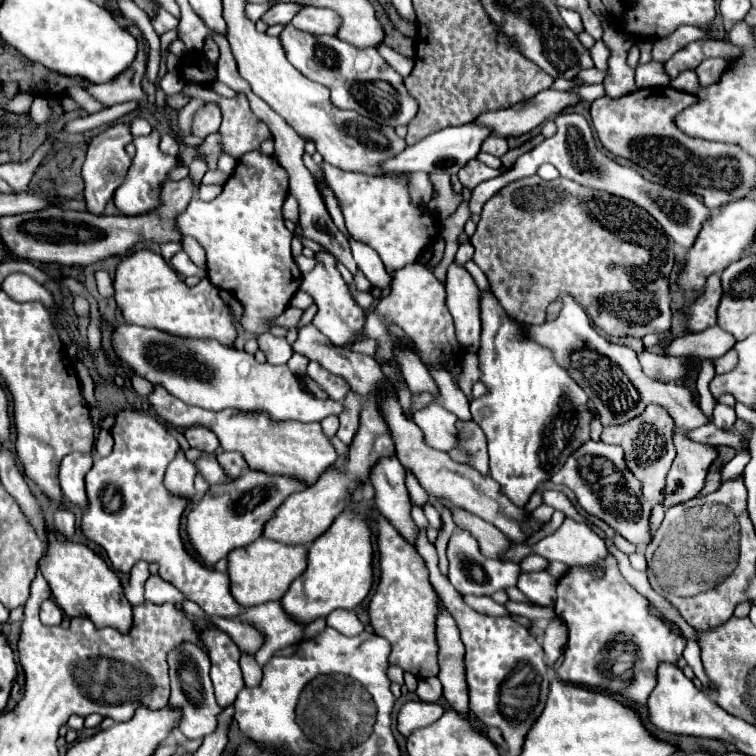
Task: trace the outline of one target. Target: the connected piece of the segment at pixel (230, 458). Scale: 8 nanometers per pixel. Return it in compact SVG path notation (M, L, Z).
M224 452L218 456L218 462L226 470L226 474L232 478L238 478L244 472L248 472L248 464L244 456L240 456L240 452Z

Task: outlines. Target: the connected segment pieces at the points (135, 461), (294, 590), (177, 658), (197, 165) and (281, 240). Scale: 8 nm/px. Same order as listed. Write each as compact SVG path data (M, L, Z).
M120 410L114 414L114 426L112 426L112 438L114 438L114 450L106 458L96 458L92 470L86 474L86 494L88 494L88 506L84 510L80 530L82 534L100 544L114 570L118 572L130 572L130 568L138 560L146 562L158 562L160 564L160 576L174 584L188 600L196 602L206 614L210 616L222 616L222 618L236 618L242 608L236 604L228 590L228 574L220 574L212 568L202 566L198 560L194 560L192 554L186 552L182 538L180 538L180 518L186 508L186 502L180 498L174 498L166 492L162 486L162 478L166 472L166 466L176 458L176 452L180 452L180 444L174 436L170 436L164 426L158 422L158 418L136 412L136 410Z
M354 512L340 514L332 526L310 544L306 560L306 570L290 584L280 600L292 620L306 626L316 618L326 618L332 610L352 610L358 606L372 586L372 544L366 518Z
M182 644L168 654L168 664L170 664L170 680L172 680L170 708L176 708L182 712L182 716L178 720L178 730L188 740L204 738L204 736L216 732L218 716L224 708L218 706L216 696L214 696L214 686L208 676L208 670L210 670L208 654L200 652L200 648L194 644Z
M195 156L195 159L189 166L189 170L189 174L192 176L192 180L194 180L195 191L197 192L201 185L201 180L208 170L205 158L201 156Z
M254 150L238 160L236 172L230 176L222 194L216 200L212 202L192 200L184 210L184 214L176 216L178 232L182 236L196 238L196 242L202 244L206 252L208 280L216 288L230 292L246 308L242 326L248 332L256 332L258 324L264 324L268 330L266 322L278 316L280 306L286 306L290 302L290 298L298 291L302 280L302 274L290 254L290 240L294 234L284 226L284 218L282 218L282 204L286 194L288 194L288 174L284 172L284 168L272 156L262 156L258 150Z

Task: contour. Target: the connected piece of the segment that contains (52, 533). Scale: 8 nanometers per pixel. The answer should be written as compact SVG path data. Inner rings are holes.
M50 522L46 532L46 552L40 558L40 572L46 578L52 598L64 610L66 616L86 616L92 618L96 628L112 626L120 632L128 632L132 626L132 606L122 594L122 584L118 576L106 566L106 562L90 550L86 544L70 542L60 536Z

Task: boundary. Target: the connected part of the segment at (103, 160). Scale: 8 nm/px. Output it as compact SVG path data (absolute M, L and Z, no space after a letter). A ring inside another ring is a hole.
M116 122L104 132L100 132L96 138L92 138L86 160L82 166L82 178L84 178L84 198L88 202L88 212L102 214L106 202L114 196L116 188L126 180L128 168L132 158L126 154L126 144L132 142L132 132L126 122Z

